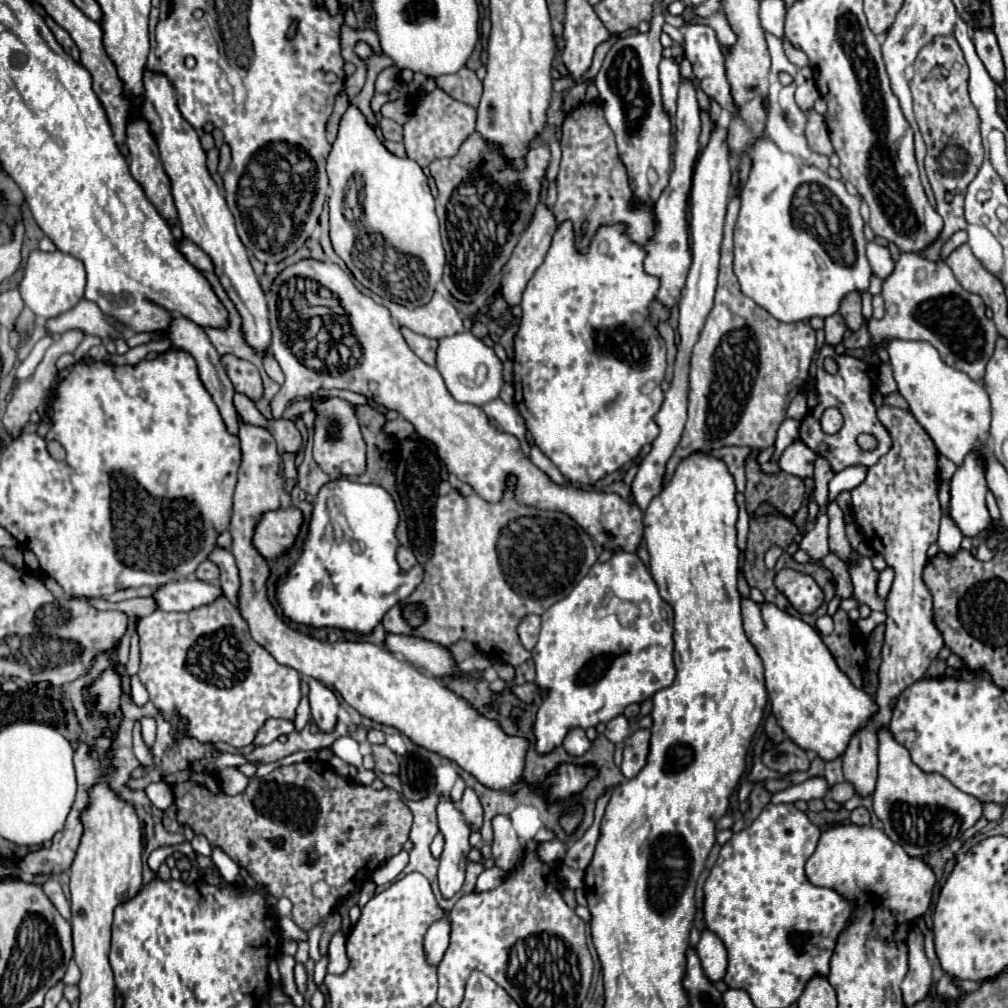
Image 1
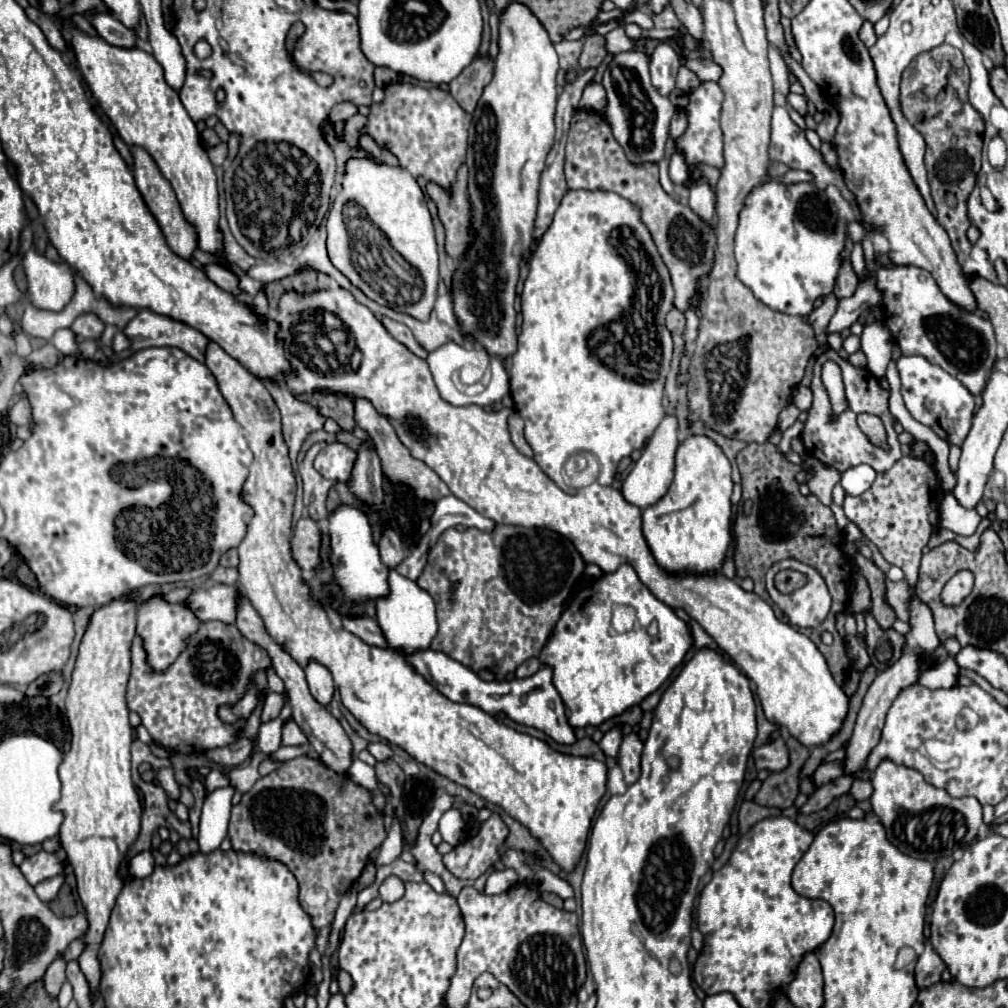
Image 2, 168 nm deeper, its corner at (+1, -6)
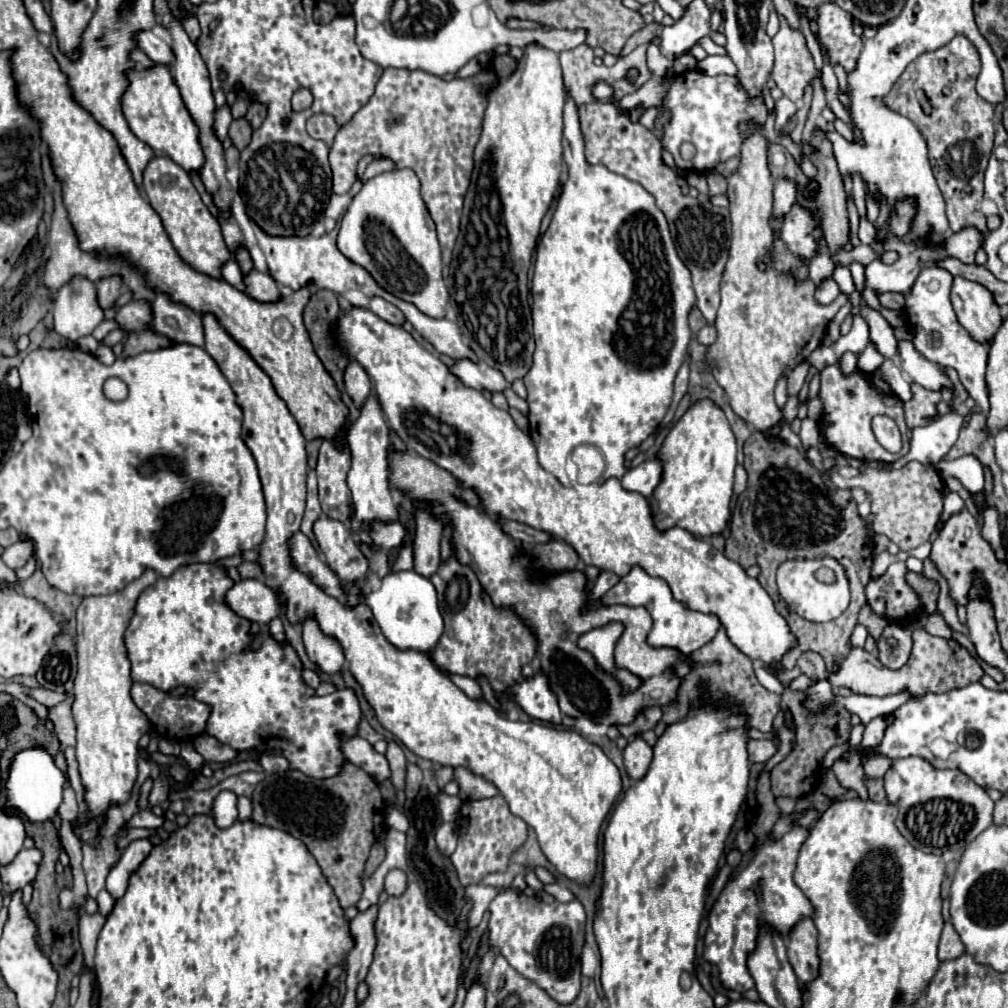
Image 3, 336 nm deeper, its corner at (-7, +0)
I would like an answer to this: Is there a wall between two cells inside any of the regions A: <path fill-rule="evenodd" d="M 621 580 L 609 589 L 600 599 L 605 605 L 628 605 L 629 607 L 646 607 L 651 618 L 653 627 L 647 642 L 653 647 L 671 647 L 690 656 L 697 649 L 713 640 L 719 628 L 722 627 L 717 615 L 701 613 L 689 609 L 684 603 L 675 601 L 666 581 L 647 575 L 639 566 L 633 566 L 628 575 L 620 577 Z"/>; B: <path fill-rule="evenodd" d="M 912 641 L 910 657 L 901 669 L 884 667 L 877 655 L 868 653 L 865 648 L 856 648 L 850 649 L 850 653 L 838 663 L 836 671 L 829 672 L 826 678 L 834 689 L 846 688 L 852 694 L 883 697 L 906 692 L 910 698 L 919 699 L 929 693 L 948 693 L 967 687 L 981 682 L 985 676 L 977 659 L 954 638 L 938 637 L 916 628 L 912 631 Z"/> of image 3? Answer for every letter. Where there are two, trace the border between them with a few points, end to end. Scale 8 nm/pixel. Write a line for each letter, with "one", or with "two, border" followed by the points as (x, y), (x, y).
A: one
B: one

